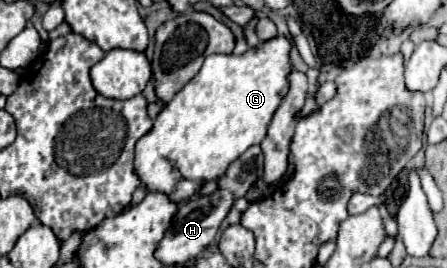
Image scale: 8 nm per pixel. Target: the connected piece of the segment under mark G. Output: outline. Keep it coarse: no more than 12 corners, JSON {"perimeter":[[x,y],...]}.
{"perimeter":[[292,37],[206,57],[136,143],[180,203],[262,143]]}

